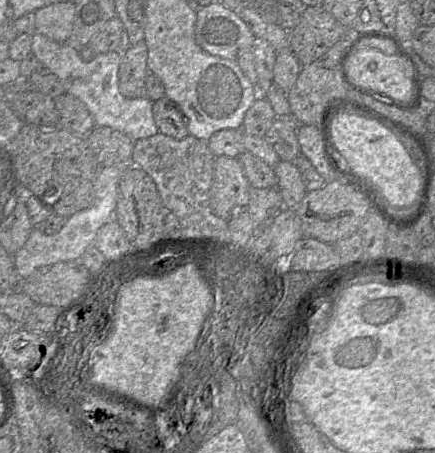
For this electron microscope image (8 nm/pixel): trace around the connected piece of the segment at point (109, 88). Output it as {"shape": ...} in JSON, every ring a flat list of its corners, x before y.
{"shape":[[36,31,32,32,31,35,31,52,38,59,41,68,54,73,61,80,65,92,79,98,86,105,87,109,94,118,96,126,110,127,129,136,134,141,151,137,159,132,153,116,154,102,147,96,127,98,120,93,118,86,118,70,122,54,120,54,117,50,97,54,92,61,85,62,77,53,77,47,83,45,75,45,70,42,58,43]]}

